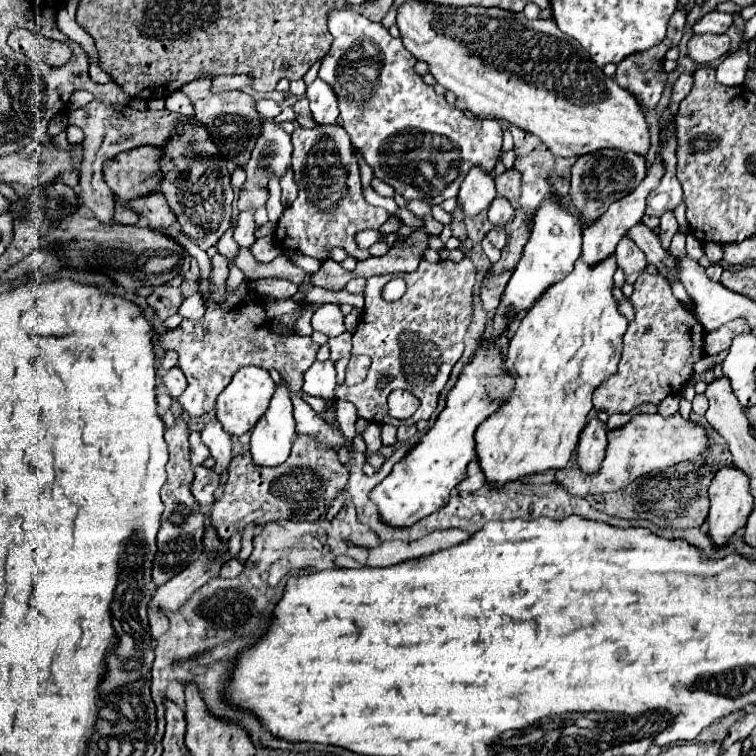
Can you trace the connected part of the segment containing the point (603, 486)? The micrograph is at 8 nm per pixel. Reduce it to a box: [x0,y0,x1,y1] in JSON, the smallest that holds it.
[555,412,709,496]

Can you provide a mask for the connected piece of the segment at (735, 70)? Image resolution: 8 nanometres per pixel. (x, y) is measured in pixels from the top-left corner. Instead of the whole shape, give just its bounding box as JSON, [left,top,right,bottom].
[717,50,749,86]

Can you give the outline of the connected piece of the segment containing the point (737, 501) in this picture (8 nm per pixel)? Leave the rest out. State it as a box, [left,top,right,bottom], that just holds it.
[709,466,755,546]

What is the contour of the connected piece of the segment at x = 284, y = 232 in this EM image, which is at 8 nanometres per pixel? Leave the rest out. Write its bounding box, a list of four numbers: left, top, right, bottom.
[275,124,389,262]

